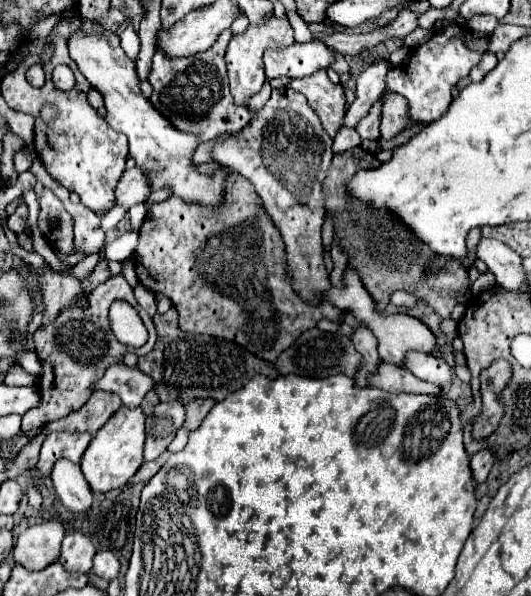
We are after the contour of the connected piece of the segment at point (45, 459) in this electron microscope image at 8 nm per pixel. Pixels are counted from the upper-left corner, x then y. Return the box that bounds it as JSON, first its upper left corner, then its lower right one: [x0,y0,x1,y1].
[35,432,91,487]

